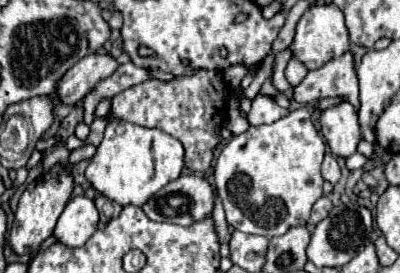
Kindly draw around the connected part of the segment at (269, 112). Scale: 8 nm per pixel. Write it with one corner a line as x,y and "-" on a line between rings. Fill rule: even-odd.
259,95
253,99
253,107
247,115
247,121
251,125
263,125
263,123
273,123
281,117
285,117
289,111
279,107
271,97
265,97
265,95

